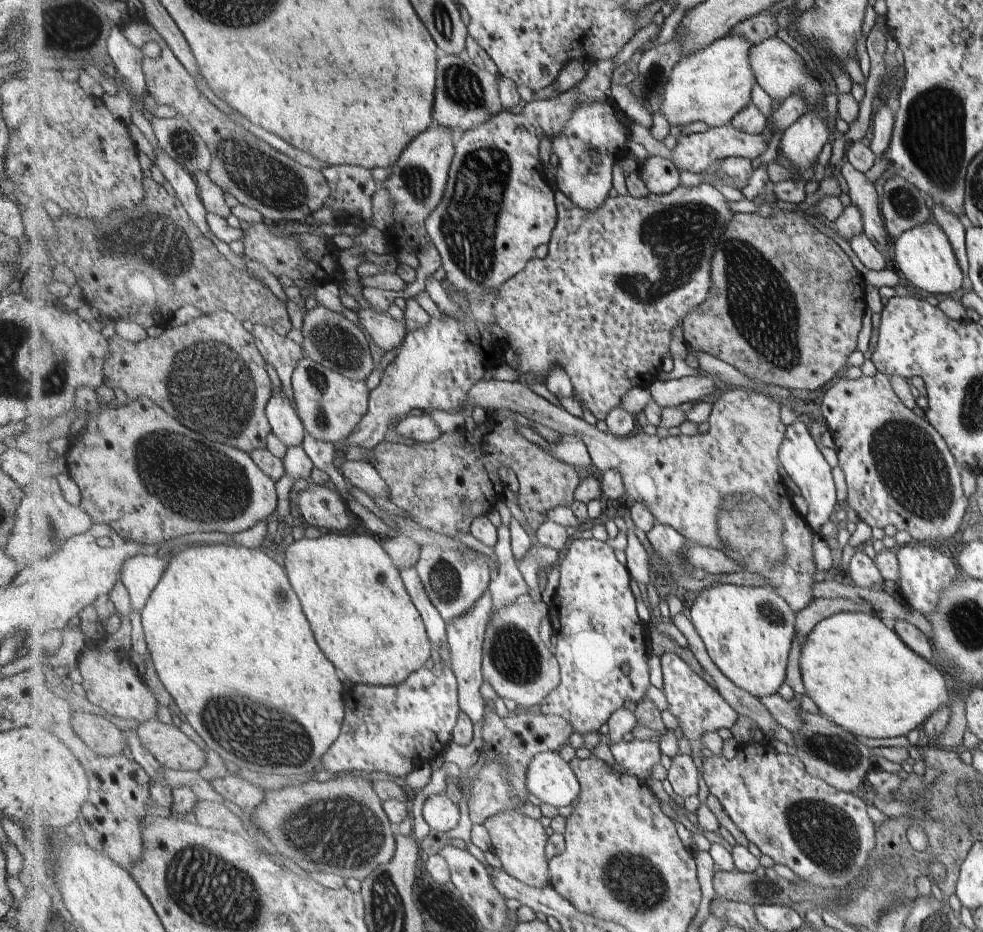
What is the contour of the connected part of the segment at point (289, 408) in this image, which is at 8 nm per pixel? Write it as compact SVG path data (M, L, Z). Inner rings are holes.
M284 386L275 388L267 406L267 413L276 433L286 445L302 447L307 437L306 426L298 414L295 402Z

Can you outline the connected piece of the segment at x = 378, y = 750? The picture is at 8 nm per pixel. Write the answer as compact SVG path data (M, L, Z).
M443 658L441 666L442 672L439 675L424 667L416 670L402 684L356 685L356 692L352 690L352 696L348 696L348 724L343 727L343 735L338 742L324 755L323 769L332 774L386 772L402 780L416 768L432 764L440 754L444 756L446 747L453 741L463 709L459 695L459 677Z

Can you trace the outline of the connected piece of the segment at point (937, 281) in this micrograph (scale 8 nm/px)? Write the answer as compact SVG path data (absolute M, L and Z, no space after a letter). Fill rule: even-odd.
M928 220L903 232L895 241L894 260L893 270L900 270L906 276L906 280L921 291L952 296L955 292L963 290L966 278L963 269L959 267L950 238L936 220Z

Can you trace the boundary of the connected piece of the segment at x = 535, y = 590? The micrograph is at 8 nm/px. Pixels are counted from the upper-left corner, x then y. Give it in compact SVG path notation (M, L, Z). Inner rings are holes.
M539 540L536 545L529 548L523 559L517 564L518 569L522 572L522 577L528 582L528 586L531 586L532 592L529 593L536 602L542 600L540 570L556 567L561 560L558 556L557 549L546 546Z

